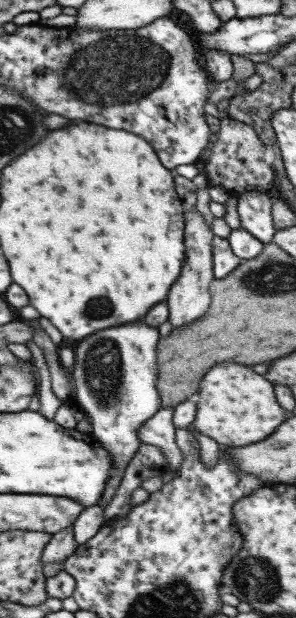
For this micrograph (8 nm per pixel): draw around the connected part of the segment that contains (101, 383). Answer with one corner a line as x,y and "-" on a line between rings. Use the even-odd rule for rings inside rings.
132,322
98,330
80,340
74,348
74,362
68,370
74,386
72,398
86,410
86,416
90,416
92,432
108,452
112,466
106,490
100,495
100,500
83,508
71,524
73,539
78,545
90,540
103,525
104,509
115,495
127,462
134,456
135,448
140,446
137,428
159,409
159,396
155,387
156,340
156,328
150,328
142,322

